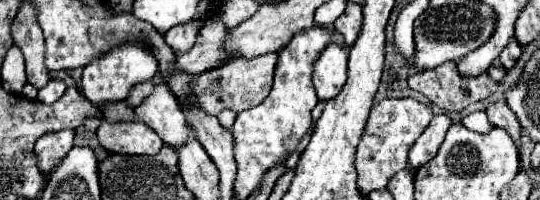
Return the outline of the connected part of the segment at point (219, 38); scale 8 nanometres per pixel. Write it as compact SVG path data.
M212 16L196 36L196 44L188 52L176 54L174 66L186 74L200 74L204 70L216 68L220 62L226 62L222 42L226 36L226 26L218 16Z

